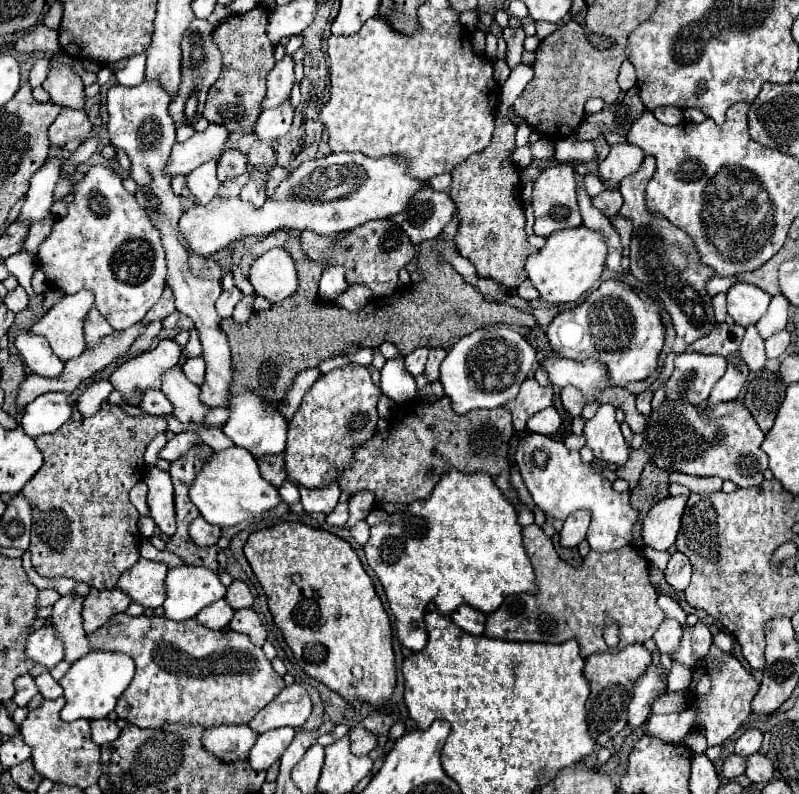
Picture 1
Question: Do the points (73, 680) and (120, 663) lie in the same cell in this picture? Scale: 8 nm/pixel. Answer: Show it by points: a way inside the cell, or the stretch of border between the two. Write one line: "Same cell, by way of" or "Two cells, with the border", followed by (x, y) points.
Same cell, by way of (78, 686), (110, 682)

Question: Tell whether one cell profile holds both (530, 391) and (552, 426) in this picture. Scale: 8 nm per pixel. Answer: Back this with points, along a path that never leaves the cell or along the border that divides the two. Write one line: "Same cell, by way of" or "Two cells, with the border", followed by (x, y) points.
Two cells, with the border (526, 428), (527, 422), (529, 421), (529, 418), (533, 416), (533, 414), (536, 414), (539, 410), (543, 410), (543, 408), (552, 405)

